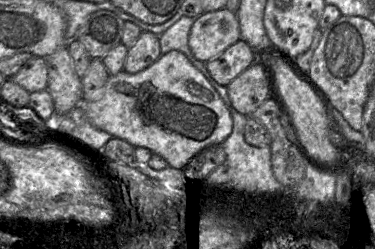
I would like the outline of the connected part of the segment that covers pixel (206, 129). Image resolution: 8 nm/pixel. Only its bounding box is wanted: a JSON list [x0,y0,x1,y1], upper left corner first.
[79,50,233,169]

